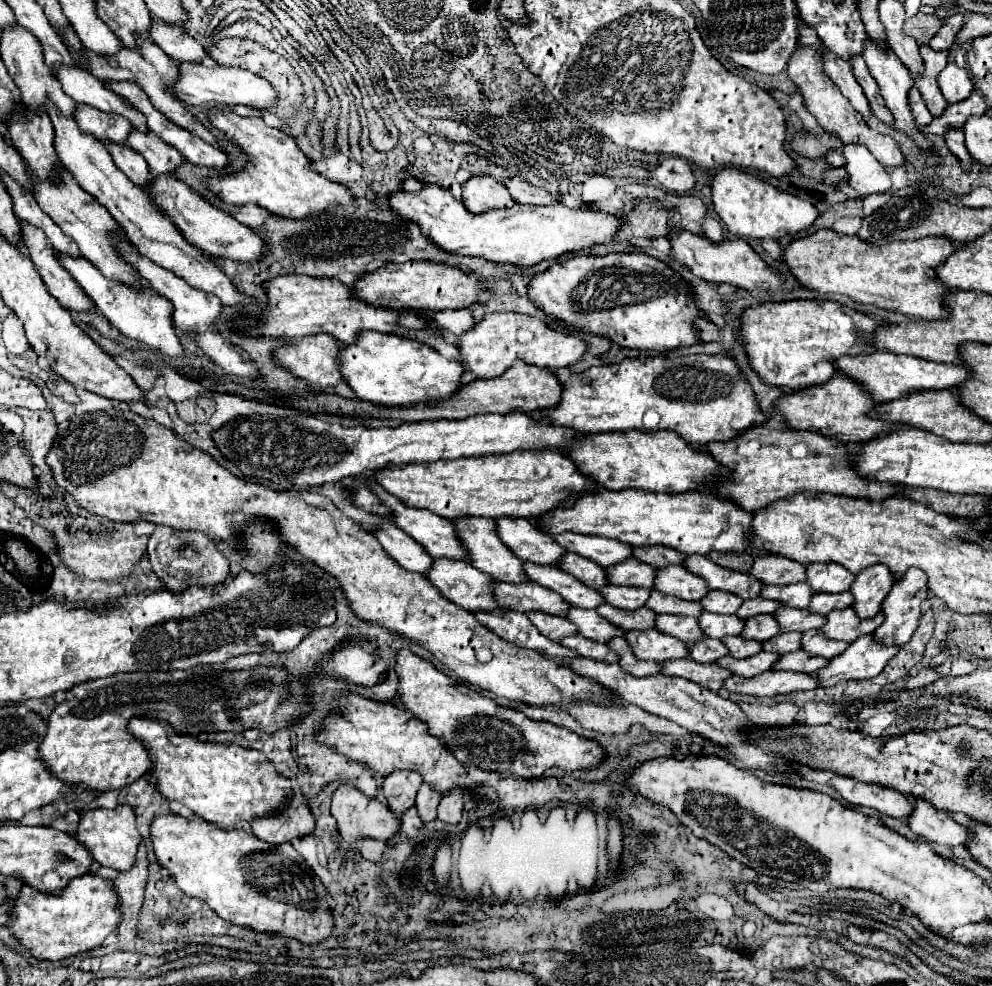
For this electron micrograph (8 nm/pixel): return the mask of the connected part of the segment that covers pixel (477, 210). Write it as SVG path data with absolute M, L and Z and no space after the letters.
M472 176L462 190L462 202L472 214L482 214L492 208L506 208L510 202L508 188L492 176Z

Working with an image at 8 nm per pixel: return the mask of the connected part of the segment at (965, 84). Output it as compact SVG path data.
M948 62L948 66L940 72L938 82L940 82L940 90L942 90L944 98L950 104L966 100L974 90L974 84L972 84L968 72L964 68L956 66L956 62Z

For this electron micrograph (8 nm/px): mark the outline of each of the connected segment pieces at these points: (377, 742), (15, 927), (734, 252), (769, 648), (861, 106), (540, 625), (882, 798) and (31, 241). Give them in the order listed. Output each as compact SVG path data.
M350 694L346 696L346 704L342 708L342 714L332 714L326 722L322 732L318 734L322 742L328 742L328 746L336 748L340 754L358 760L368 762L368 766L380 774L392 774L396 770L416 770L422 774L424 782L432 786L432 790L446 794L452 788L470 788L476 790L482 798L498 800L498 794L494 788L476 784L466 778L464 766L456 760L454 754L450 754L438 738L434 738L428 732L428 726L420 720L416 720L408 710L402 710L394 704L384 702L372 702L362 696Z
M94 874L72 878L58 896L42 894L32 886L24 886L14 910L16 920L6 926L36 958L42 960L62 960L98 948L106 936L118 930L122 920L120 900L112 880L104 880Z
M676 230L668 234L670 246L672 246L672 258L686 266L696 278L702 278L706 282L726 282L744 290L776 290L782 280L780 274L774 272L762 258L752 250L752 246L746 240L722 240L722 242L710 242L706 236L698 236L686 230Z
M784 632L784 634L778 634L776 638L772 638L772 642L764 642L764 650L766 652L778 652L778 654L796 652L802 648L800 640L802 640L802 634Z
M826 50L824 70L834 80L834 84L840 88L840 92L850 100L854 110L862 114L864 122L868 122L872 116L872 110L870 110L870 104L862 92L862 86L856 82L854 74L852 74L852 66L848 62L844 62L842 58L836 58L836 54L832 54L830 50Z
M532 612L528 614L530 622L540 630L540 634L544 634L546 638L562 640L566 636L576 636L578 634L578 626L574 626L568 618L556 618L544 612Z
M834 776L830 784L852 806L866 806L898 820L906 820L914 812L914 804L908 796L894 790L884 790L882 786L868 786L844 776Z
M18 220L18 222L22 228L24 246L28 248L28 256L34 262L48 292L68 310L96 312L96 308L92 306L92 300L80 290L80 286L76 286L74 278L60 266L52 246L46 240L46 234L24 220Z

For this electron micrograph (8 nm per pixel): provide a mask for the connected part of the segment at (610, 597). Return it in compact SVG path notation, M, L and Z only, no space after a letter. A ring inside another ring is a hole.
M610 586L608 590L600 590L600 592L604 592L604 598L608 604L624 610L644 608L650 598L648 588L632 588L632 586Z

